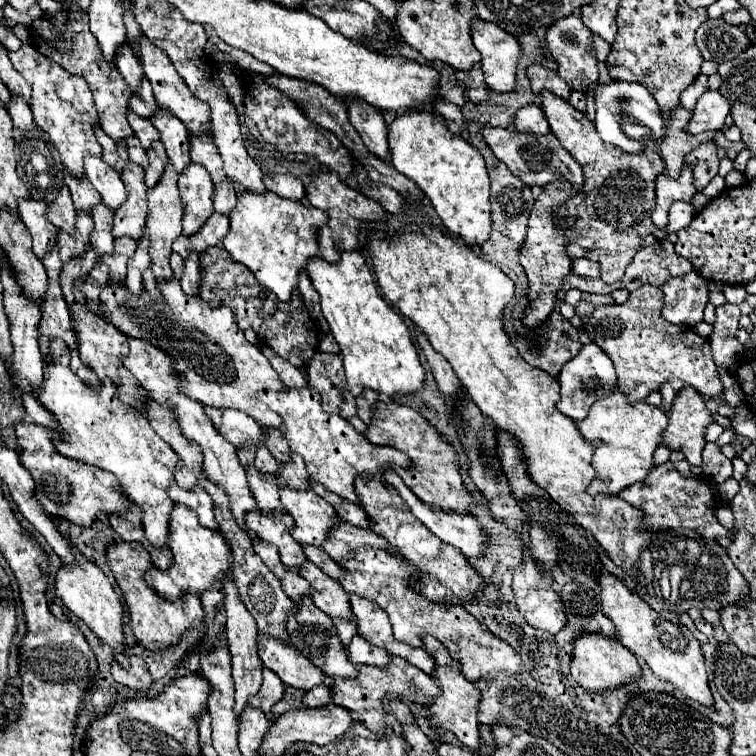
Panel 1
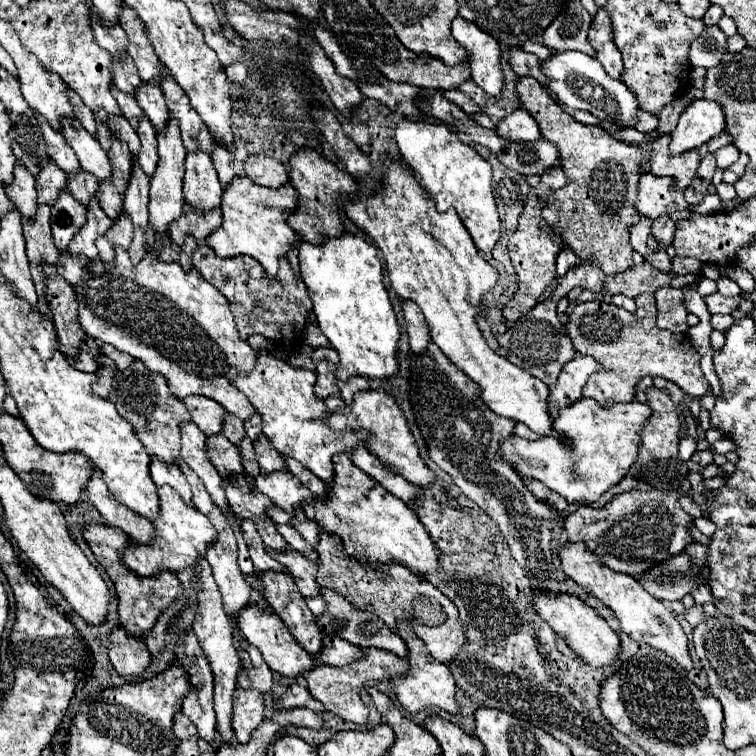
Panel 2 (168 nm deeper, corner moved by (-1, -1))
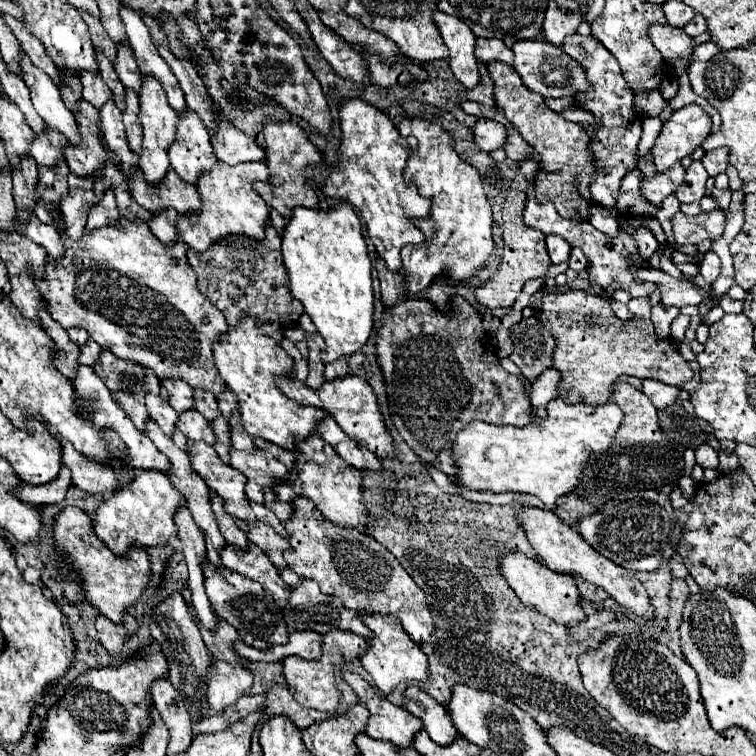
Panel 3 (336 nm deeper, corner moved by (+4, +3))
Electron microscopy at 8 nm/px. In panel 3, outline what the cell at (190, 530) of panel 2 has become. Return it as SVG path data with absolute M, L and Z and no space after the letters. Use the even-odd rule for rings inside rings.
M141 470L125 488L115 490L115 494L97 506L93 516L93 530L113 554L123 554L131 546L147 548L167 544L169 536L175 536L173 514L179 506L185 504L187 500L171 484L165 472Z

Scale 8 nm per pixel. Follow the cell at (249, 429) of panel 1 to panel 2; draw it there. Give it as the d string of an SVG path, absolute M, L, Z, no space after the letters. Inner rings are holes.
M188 396L188 398L184 398L184 402L188 404L188 410L192 414L192 422L206 436L214 436L214 434L222 432L224 416L228 412L224 412L224 408L220 404L216 404L214 400L208 400L206 396Z

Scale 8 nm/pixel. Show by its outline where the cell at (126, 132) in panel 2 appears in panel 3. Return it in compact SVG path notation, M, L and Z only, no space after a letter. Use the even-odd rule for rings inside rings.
M81 72L81 84L83 84L83 98L93 104L95 108L101 108L105 104L107 98L111 98L111 90L107 88L107 84L101 80L99 74Z

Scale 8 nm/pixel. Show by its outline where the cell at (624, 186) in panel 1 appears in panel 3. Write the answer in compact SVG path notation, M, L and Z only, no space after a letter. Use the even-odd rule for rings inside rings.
M489 62L487 64L489 76L495 84L495 104L503 110L505 118L513 124L513 128L523 136L523 140L535 148L541 170L535 178L535 198L539 202L553 202L557 212L563 218L573 220L587 220L589 218L589 204L593 204L589 196L589 184L593 176L593 166L589 164L589 142L591 136L579 124L567 122L559 112L547 108L543 96L531 92L523 86L517 72L503 62Z

